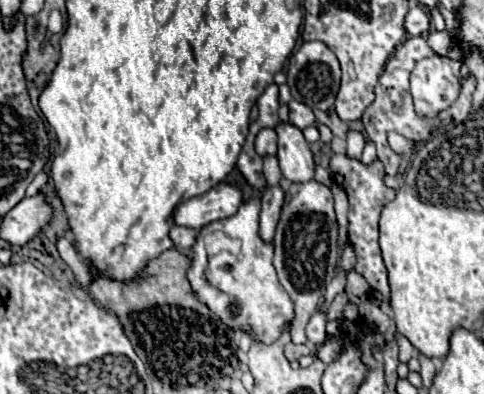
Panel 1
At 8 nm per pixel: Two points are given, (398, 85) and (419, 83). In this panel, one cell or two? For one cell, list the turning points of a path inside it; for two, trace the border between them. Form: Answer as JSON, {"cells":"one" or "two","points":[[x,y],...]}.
{"cells":"two","points":[[437,55],[417,61],[409,79],[409,91],[411,91],[414,110],[418,113],[418,116],[434,119],[442,114]]}

